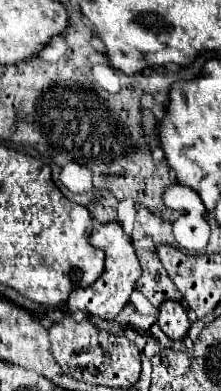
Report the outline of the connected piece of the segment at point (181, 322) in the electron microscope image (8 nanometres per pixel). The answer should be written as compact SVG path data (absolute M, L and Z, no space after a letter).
M170 299L160 305L158 323L160 323L160 329L170 339L184 339L190 329L190 319L186 309L178 301L170 301Z

